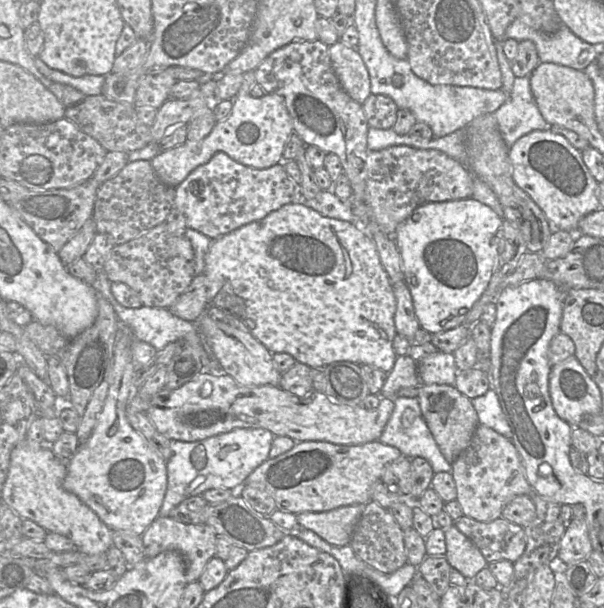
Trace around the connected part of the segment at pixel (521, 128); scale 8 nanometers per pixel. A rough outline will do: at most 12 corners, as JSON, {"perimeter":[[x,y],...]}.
{"perimeter":[[516,77],[495,112],[508,148],[533,130],[549,130],[530,88]]}

